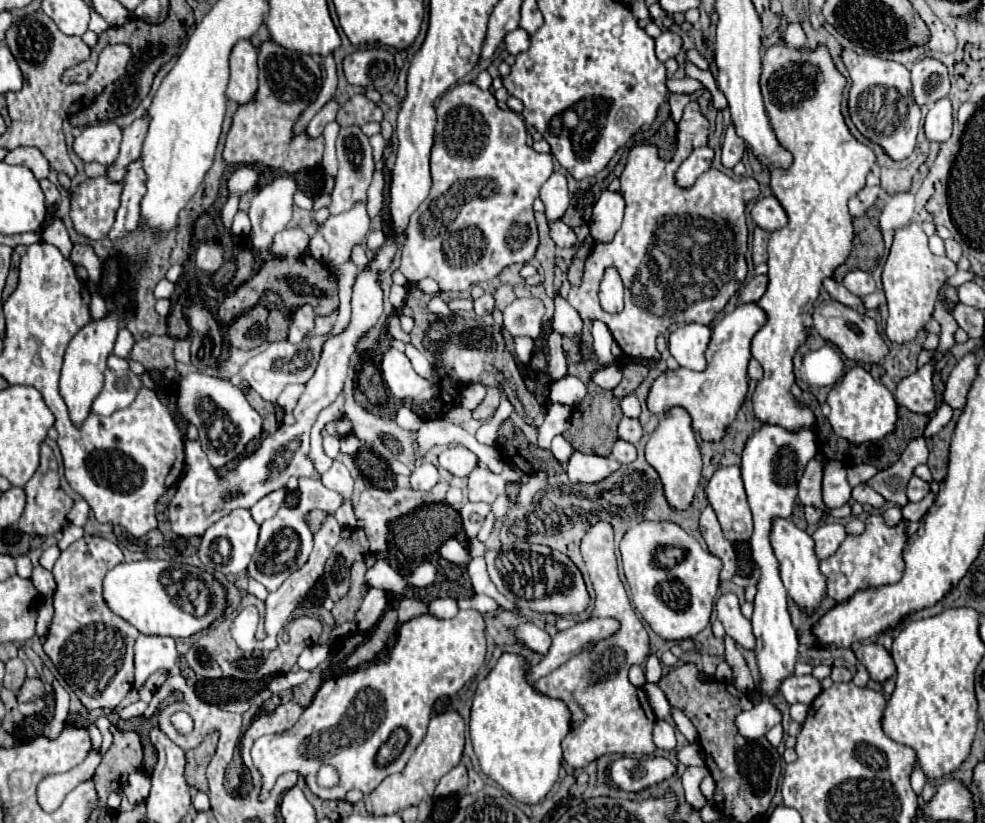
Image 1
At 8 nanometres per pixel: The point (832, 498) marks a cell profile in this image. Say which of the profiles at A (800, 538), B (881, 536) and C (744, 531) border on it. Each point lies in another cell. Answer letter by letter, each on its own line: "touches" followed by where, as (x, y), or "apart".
A: apart
B: apart
C: apart

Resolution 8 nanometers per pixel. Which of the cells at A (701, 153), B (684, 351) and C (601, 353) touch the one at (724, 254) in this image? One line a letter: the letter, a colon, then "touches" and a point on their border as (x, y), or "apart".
A: touches (680, 165)
B: touches (695, 322)
C: touches (607, 327)

